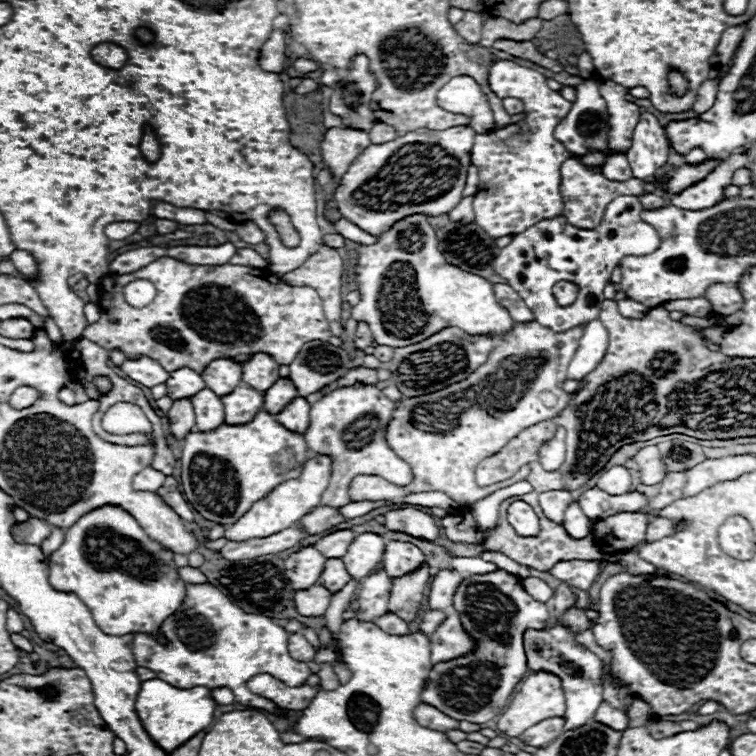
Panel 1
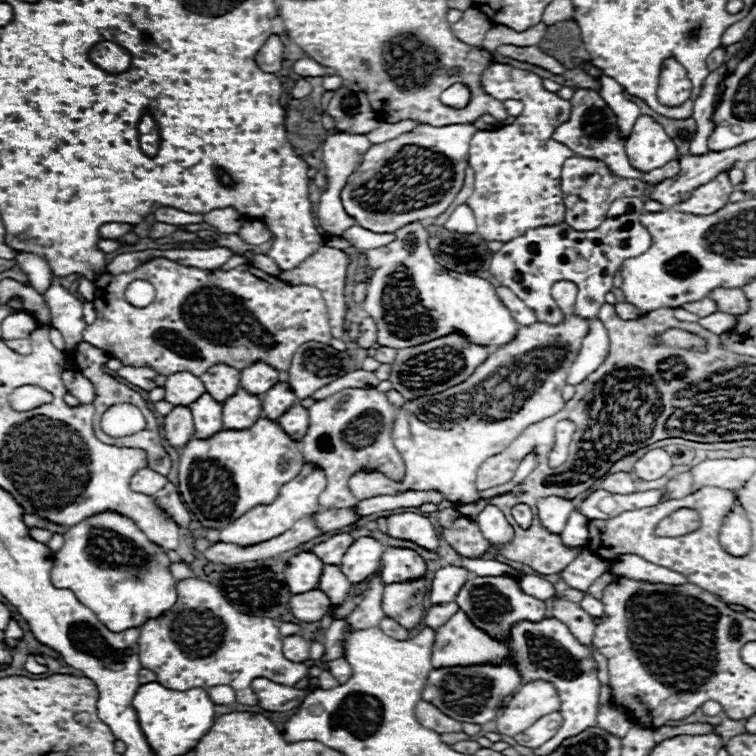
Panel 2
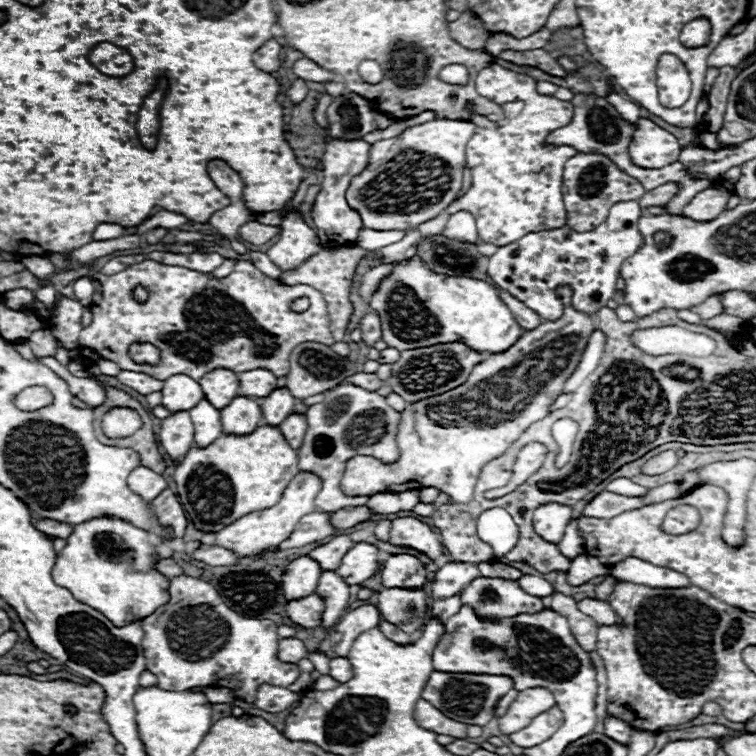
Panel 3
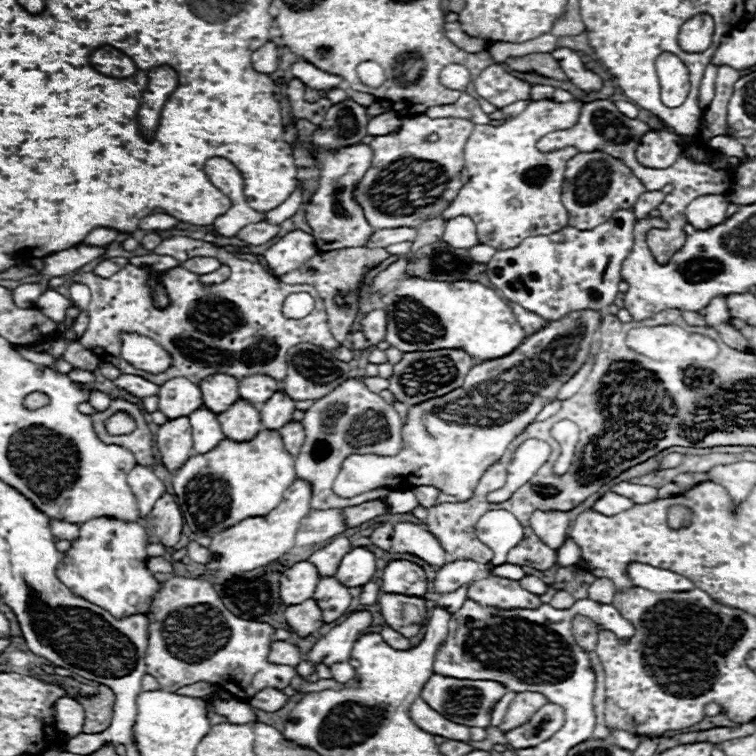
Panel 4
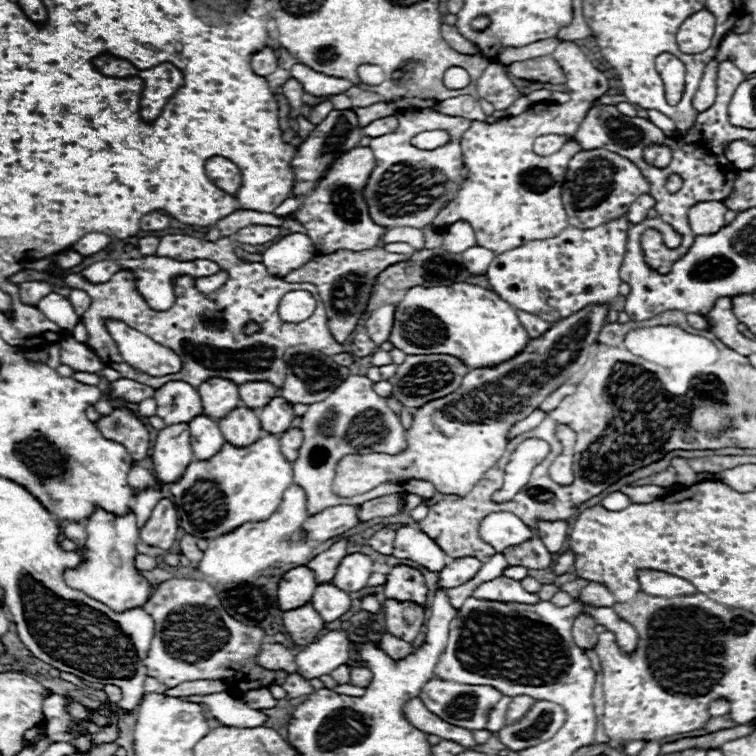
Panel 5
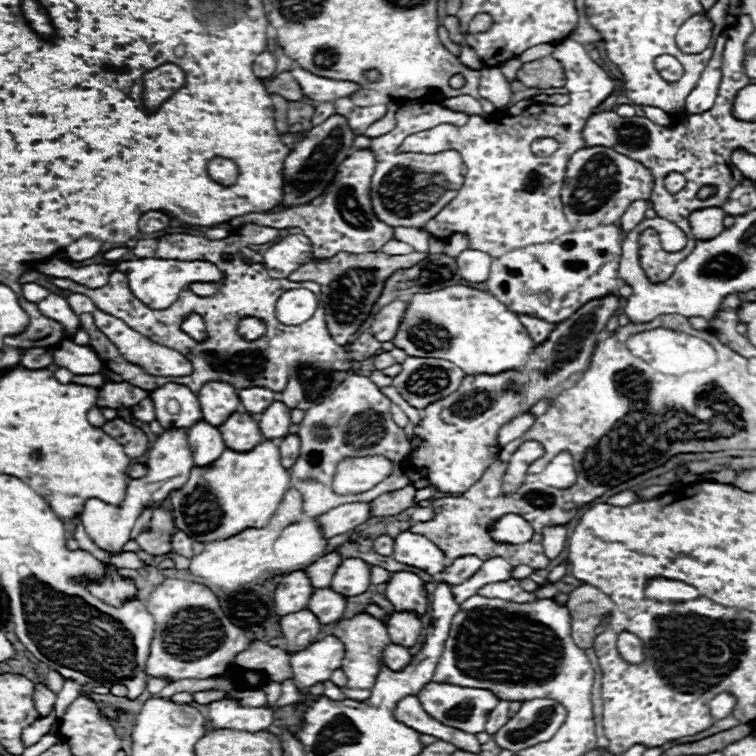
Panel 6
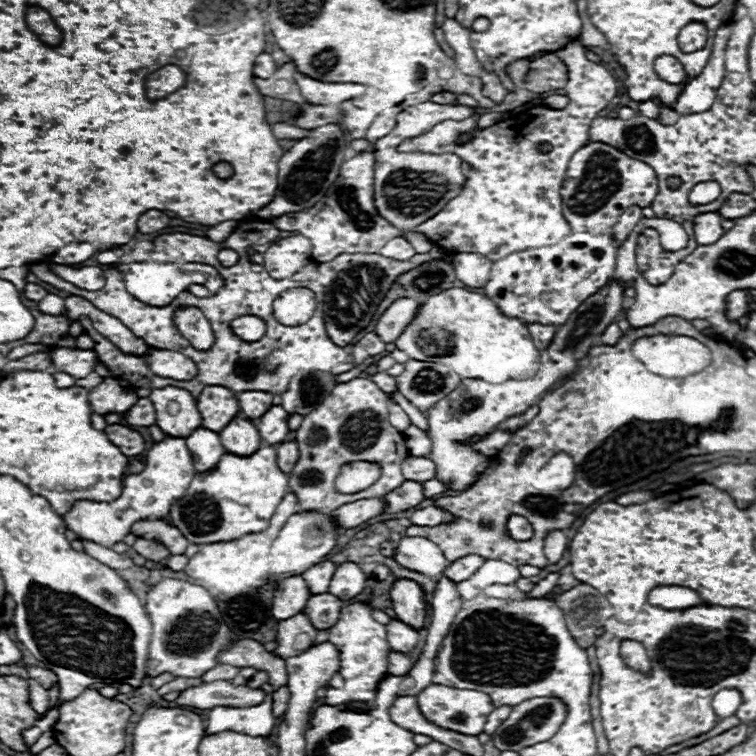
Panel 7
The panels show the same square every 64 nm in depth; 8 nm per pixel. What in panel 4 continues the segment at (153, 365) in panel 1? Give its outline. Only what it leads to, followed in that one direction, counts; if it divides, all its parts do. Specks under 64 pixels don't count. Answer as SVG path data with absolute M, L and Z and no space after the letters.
M120 374L120 376L114 380L114 384L116 384L118 388L122 388L122 390L134 394L134 396L138 396L138 398L146 398L146 396L158 394L158 390L160 390L158 384L148 382L148 380L140 378L140 376L134 376L134 374Z

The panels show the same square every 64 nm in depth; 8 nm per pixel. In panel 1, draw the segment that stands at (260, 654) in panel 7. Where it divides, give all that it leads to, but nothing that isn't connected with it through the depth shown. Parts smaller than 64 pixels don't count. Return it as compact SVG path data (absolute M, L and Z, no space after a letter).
M290 634L290 640L288 640L288 648L290 648L290 654L302 662L310 662L314 660L316 656L316 650L314 646L302 636L302 634Z

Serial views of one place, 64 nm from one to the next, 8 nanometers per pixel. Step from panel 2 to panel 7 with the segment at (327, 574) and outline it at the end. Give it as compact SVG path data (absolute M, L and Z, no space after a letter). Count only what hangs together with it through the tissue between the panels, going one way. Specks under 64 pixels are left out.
M330 592L312 594L310 600L306 602L304 614L312 620L312 624L318 630L328 630L330 626L336 624L342 606L344 606L344 602L340 598L336 598L334 594L330 594Z

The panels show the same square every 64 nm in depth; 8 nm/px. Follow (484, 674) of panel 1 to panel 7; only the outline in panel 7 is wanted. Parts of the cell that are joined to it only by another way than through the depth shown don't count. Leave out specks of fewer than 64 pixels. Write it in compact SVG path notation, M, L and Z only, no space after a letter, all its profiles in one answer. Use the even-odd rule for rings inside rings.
M510 584L510 586L488 586L484 590L486 596L492 596L492 598L504 598L504 600L526 600L526 592L518 590L516 584ZM430 684L416 698L418 698L418 706L420 706L422 714L430 722L434 722L442 728L448 728L448 730L456 730L460 734L470 734L470 736L478 736L480 732L484 732L486 718L494 710L494 704L488 694L480 694L476 690L458 690L458 688L442 686L442 684Z

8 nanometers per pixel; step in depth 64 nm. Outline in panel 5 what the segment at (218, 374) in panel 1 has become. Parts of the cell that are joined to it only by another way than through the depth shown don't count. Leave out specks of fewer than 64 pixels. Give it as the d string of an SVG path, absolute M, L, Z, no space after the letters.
M210 378L208 382L202 382L198 386L204 414L218 420L226 416L230 410L242 406L242 400L238 396L238 384L226 380L226 378Z

